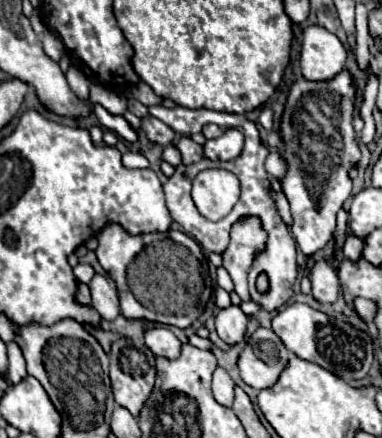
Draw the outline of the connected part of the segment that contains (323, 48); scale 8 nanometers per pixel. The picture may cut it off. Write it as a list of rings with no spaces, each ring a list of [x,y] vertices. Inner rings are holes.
[[[309,25],[303,29],[301,41],[301,73],[311,81],[325,81],[335,77],[345,67],[345,47],[325,27]]]

